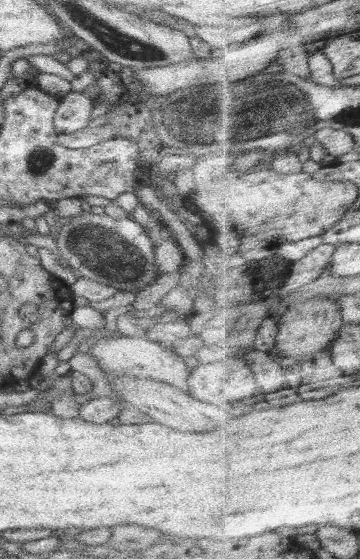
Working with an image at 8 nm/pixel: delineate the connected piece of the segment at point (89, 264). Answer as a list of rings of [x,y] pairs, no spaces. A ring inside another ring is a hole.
[[[82,212],[68,219],[68,223],[59,231],[56,244],[61,256],[76,270],[77,275],[115,287],[118,291],[144,289],[160,275],[156,267],[155,246],[131,217],[112,219],[106,214]]]

